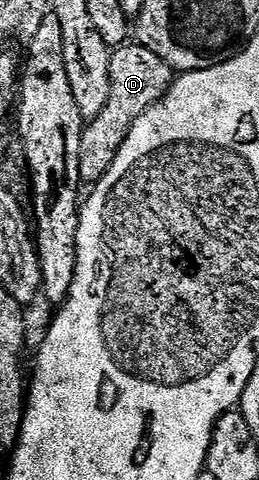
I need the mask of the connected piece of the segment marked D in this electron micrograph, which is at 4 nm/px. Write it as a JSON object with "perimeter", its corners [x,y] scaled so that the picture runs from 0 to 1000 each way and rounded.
{"perimeter":[[[483,88],[436,98],[429,110],[425,138],[409,152],[417,210],[378,246],[336,252],[317,315],[301,319],[309,379],[324,388],[363,388],[409,365],[471,296],[486,296],[517,254],[533,254],[533,246],[564,238],[579,221],[595,221],[645,196],[672,165],[664,140],[625,129],[625,121],[595,113],[595,104],[564,104],[564,96],[533,88]]]}

